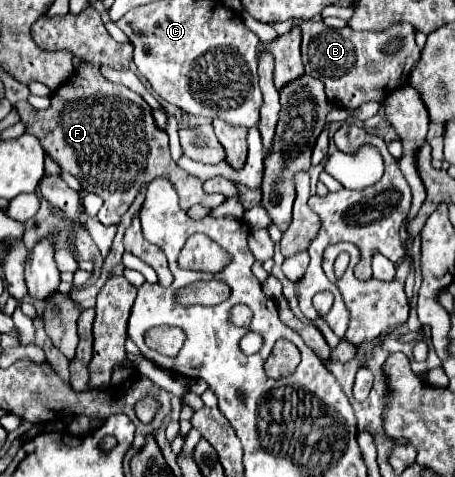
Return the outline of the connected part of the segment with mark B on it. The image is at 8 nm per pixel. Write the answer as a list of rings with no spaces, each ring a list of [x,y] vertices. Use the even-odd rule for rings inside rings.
[[[303,21],[301,29],[301,59],[305,73],[319,79],[325,85],[325,93],[337,107],[357,109],[367,101],[385,101],[385,97],[397,87],[405,85],[409,73],[421,59],[421,49],[415,43],[415,29],[409,23],[397,23],[385,31],[353,31],[349,27],[333,29],[323,21]],[[393,37],[403,37],[403,47],[395,55],[385,55],[381,47]]]

